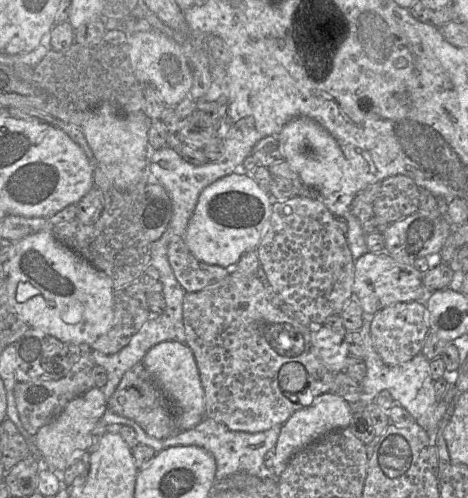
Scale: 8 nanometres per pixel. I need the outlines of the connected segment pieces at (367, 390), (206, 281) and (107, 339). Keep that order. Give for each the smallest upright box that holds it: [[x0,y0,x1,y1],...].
[[350,313,436,430],[167,237,230,292],[89,281,152,355]]

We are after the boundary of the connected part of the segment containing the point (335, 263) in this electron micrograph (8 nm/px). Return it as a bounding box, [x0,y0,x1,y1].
[256,196,354,328]

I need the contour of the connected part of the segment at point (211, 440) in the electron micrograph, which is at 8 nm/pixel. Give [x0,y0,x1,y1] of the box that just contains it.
[101,409,282,481]

